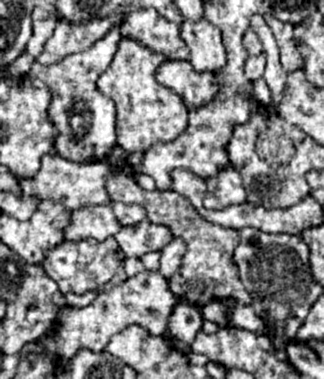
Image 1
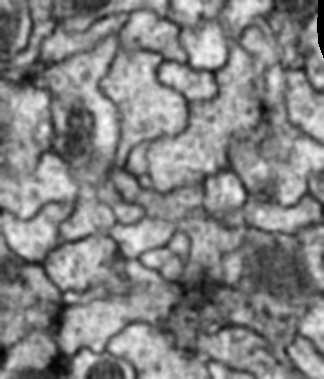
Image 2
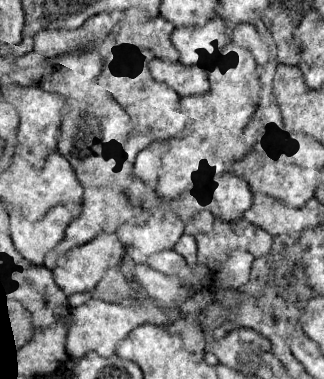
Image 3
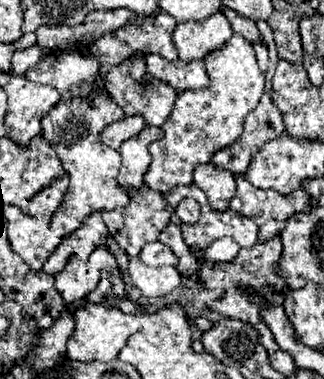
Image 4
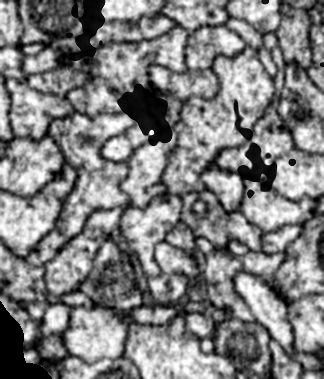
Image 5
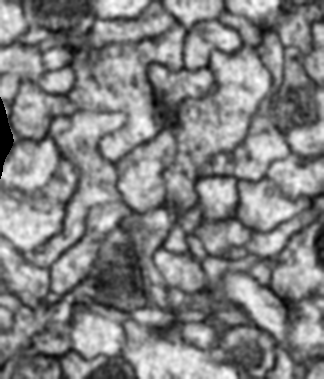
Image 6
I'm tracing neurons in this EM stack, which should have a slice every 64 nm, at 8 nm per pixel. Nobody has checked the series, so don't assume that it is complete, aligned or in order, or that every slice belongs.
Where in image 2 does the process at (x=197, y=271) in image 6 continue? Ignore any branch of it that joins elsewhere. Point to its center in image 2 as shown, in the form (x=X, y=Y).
(x=155, y=259)

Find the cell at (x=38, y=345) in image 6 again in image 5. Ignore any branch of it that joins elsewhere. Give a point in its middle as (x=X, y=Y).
(x=51, y=349)

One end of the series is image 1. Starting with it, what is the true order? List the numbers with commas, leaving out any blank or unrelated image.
1, 2, 3, 4, 5, 6

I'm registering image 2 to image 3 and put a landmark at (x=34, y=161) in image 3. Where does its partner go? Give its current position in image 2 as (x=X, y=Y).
(x=27, y=158)

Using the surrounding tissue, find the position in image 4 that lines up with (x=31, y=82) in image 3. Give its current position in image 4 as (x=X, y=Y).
(x=17, y=72)

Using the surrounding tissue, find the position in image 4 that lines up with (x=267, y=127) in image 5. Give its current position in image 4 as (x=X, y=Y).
(x=256, y=121)

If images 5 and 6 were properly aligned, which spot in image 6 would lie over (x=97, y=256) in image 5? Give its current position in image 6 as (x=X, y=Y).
(x=99, y=257)

